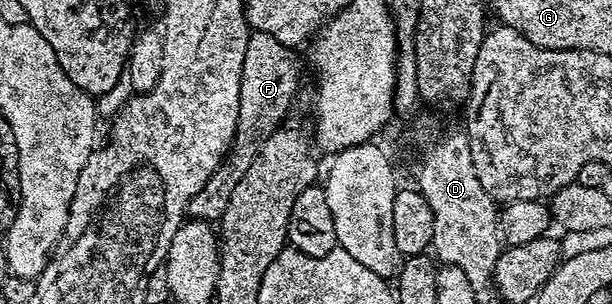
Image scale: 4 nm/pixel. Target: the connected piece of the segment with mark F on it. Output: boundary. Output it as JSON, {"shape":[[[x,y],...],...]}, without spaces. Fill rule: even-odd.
{"shape":[[[257,30],[250,32],[240,80],[240,109],[236,135],[233,136],[228,156],[203,185],[198,195],[192,197],[188,212],[192,218],[220,220],[232,193],[247,174],[265,141],[287,119],[285,117],[299,85],[299,63],[296,53],[298,52],[292,46],[279,42],[273,35]]]}

